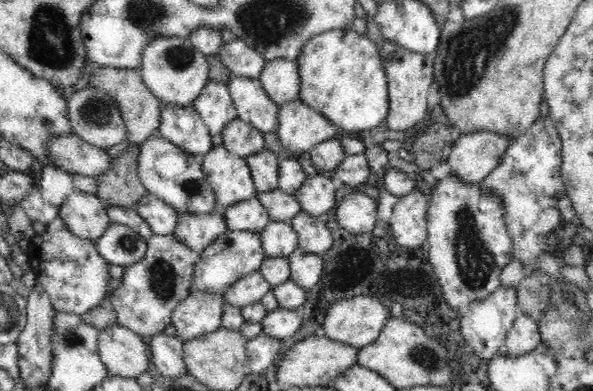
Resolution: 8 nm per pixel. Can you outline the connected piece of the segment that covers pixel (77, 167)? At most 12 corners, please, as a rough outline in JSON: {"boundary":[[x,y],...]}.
{"boundary":[[75,134],[53,136],[46,149],[58,168],[94,178],[112,160]]}

